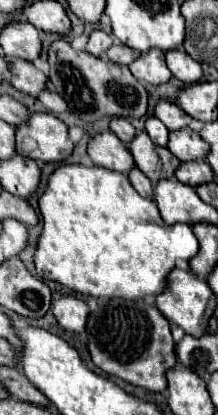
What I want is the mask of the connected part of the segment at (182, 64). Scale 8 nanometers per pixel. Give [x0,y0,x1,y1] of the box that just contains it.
[166,50,202,84]

